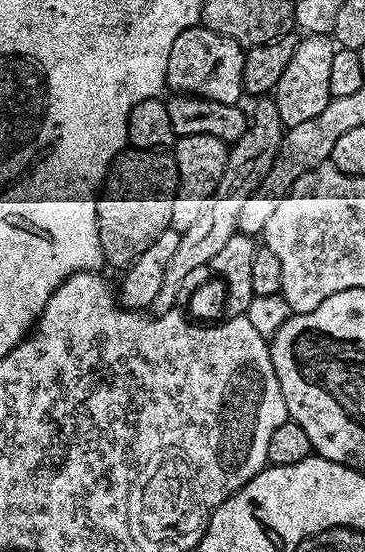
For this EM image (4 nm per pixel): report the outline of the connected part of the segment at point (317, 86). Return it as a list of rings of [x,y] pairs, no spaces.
[[[307,34],[299,37],[296,52],[292,52],[292,61],[280,75],[280,84],[272,92],[276,112],[280,116],[283,127],[304,124],[304,120],[312,120],[312,116],[320,116],[330,103],[328,79],[332,68],[332,56],[336,43],[329,34]]]

